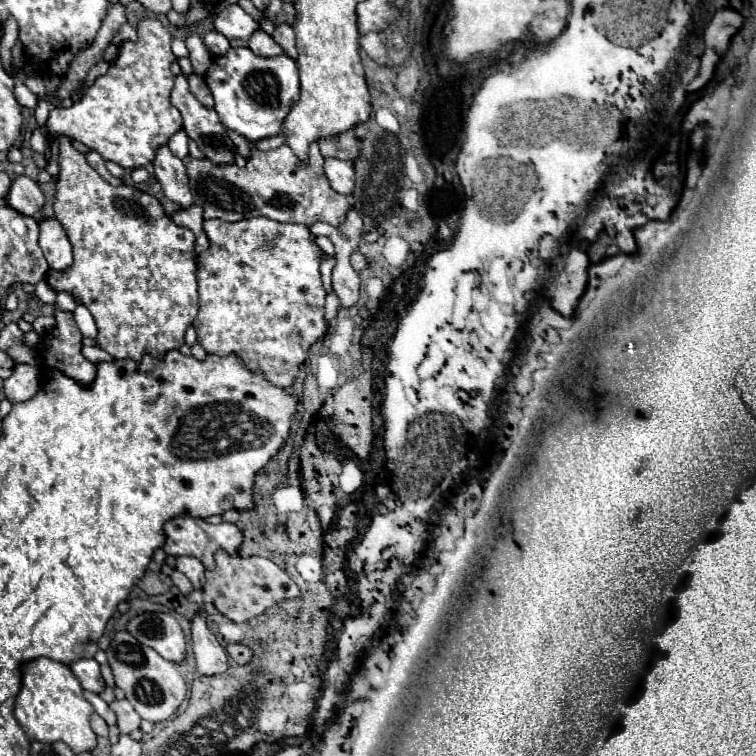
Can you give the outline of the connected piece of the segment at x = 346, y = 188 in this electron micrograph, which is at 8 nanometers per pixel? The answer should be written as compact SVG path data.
M325 159L325 175L331 183L331 187L341 193L349 195L355 185L355 171L353 171L353 161L343 161L343 159Z

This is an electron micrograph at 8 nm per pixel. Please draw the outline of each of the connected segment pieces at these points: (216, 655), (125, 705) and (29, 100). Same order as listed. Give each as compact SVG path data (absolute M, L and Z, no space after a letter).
M199 609L191 619L191 633L193 633L193 653L197 661L199 675L219 675L227 671L229 655L219 639L207 627L207 613Z
M115 699L111 705L109 705L115 715L117 715L117 727L121 729L121 733L131 733L135 729L139 729L141 725L141 717L137 715L137 711L133 709L133 705L127 701L127 699Z
M21 69L17 73L13 73L13 79L15 79L15 99L23 105L23 107L35 107L37 105L37 97L25 87L25 75L21 73Z

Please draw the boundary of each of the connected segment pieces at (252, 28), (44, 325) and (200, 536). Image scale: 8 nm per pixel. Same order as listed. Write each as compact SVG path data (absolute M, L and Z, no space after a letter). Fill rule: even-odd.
M229 5L215 17L215 29L223 33L227 39L249 39L255 31L259 31L259 21L253 19L239 5Z
M40 316L33 322L34 330L42 335L43 331L48 332L56 325L56 321L53 316Z
M175 517L175 519L171 519L171 521L167 521L167 523L163 525L163 531L165 531L163 551L165 551L167 555L173 555L173 557L193 555L193 557L201 559L207 569L213 569L213 565L215 565L213 555L215 555L215 551L217 551L219 547L225 549L227 553L237 553L241 541L243 541L241 531L239 531L233 523L209 525L207 521L203 521L203 519L193 519L193 517Z

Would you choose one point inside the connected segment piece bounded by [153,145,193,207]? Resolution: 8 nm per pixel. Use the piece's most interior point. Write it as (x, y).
(170, 172)

